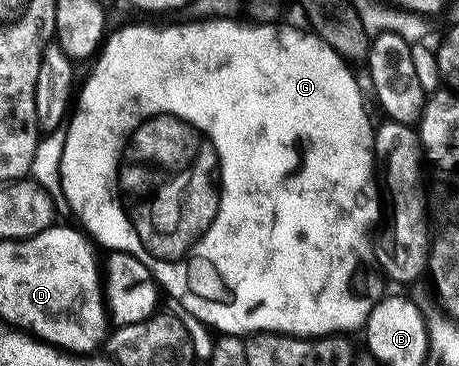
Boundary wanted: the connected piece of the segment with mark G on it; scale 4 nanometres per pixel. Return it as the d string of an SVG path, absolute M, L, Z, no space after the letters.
M185 19L185 22L183 22L183 23L182 23L182 25L125 25L125 26L123 26L123 27L122 27L122 29L117 29L117 30L115 30L115 31L114 31L114 33L113 33L113 30L112 30L112 32L110 32L110 33L109 33L109 34L108 34L108 36L106 36L106 38L105 38L105 40L104 40L104 42L103 42L103 44L102 44L102 46L101 46L101 48L100 48L100 50L99 50L99 52L98 52L98 53L97 53L97 54L96 54L96 57L95 57L95 60L94 60L94 61L93 61L93 62L92 62L92 64L93 64L93 63L94 63L94 65L93 65L93 70L91 70L91 71L90 71L90 73L89 73L89 78L87 78L87 79L86 79L86 81L85 81L85 86L83 86L83 87L82 87L82 89L81 89L81 86L80 86L80 89L79 89L79 92L78 92L78 93L77 93L77 94L76 94L76 97L75 97L75 104L74 104L74 105L73 105L73 106L72 106L72 109L71 109L71 116L70 116L70 117L69 117L69 118L68 118L68 121L67 121L67 124L66 124L66 125L65 125L65 126L64 126L64 129L63 129L63 159L62 159L62 160L61 160L61 186L62 186L62 187L63 187L63 195L64 195L64 196L65 196L65 198L66 198L66 199L67 199L67 203L68 203L68 204L69 204L69 208L68 208L68 212L69 212L69 213L70 213L70 214L72 214L72 213L74 213L74 215L75 215L75 216L77 216L77 217L78 217L78 219L79 219L79 220L81 220L81 222L79 222L79 225L80 225L80 228L81 228L81 229L82 229L82 230L84 230L84 232L85 232L85 233L86 233L86 234L88 234L88 236L89 236L89 237L90 237L90 238L92 238L92 240L93 240L93 241L94 241L94 242L96 242L96 244L97 244L97 245L98 245L98 246L101 246L101 247L104 247L104 245L106 245L106 247L107 247L107 248L106 248L106 250L109 250L109 251L112 251L112 252L115 252L115 253L130 253L130 254L131 254L131 256L133 256L133 257L134 257L134 258L135 258L135 259L139 259L139 263L143 263L143 267L147 267L147 271L151 271L151 275L152 275L152 276L153 276L153 277L154 277L154 278L155 278L155 279L156 279L156 281L157 281L157 283L158 283L158 286L160 286L160 288L161 288L161 289L162 289L162 290L164 290L164 292L165 292L165 293L166 293L166 294L168 294L168 296L169 296L169 293L170 293L170 295L171 295L171 296L173 296L173 297L174 297L174 299L175 299L175 300L177 300L177 301L178 301L178 303L179 303L179 304L181 304L181 305L182 305L182 307L183 307L183 308L185 308L185 310L184 310L184 312L185 312L185 313L186 313L186 314L188 314L188 316L190 316L190 317L194 317L194 318L195 318L195 319L199 319L199 320L200 320L200 321L202 321L202 322L203 322L203 324L204 324L204 325L208 325L208 326L209 326L209 328L210 328L210 330L213 330L213 331L216 331L216 332L217 332L217 333L218 333L218 334L221 334L221 335L252 335L252 334L254 334L254 333L264 333L264 332L266 332L266 333L287 333L287 334L289 334L289 336L291 336L291 337L327 337L327 336L330 336L330 335L349 335L349 334L352 334L352 332L351 332L351 331L352 331L352 329L357 329L357 330L360 330L360 329L361 329L361 328L362 328L362 326L364 326L364 324L365 324L365 321L366 321L366 320L367 320L367 319L368 319L368 315L369 315L369 314L370 314L370 313L371 313L371 311L372 311L372 307L373 307L373 304L374 304L374 302L375 302L375 301L377 301L377 300L378 300L378 297L379 297L379 292L378 292L378 293L377 293L377 277L376 277L376 275L375 275L375 274L373 274L373 273L369 273L369 261L368 261L368 257L369 257L369 253L368 253L368 251L367 251L367 250L365 250L365 248L367 248L367 247L368 247L368 245L369 245L369 232L371 232L371 231L372 231L372 229L373 229L373 224L375 224L375 223L376 223L376 221L377 221L377 220L379 220L379 219L380 219L380 217L381 217L381 201L380 201L380 199L379 199L379 198L377 198L377 185L376 185L376 183L375 183L375 182L373 182L373 169L374 169L374 173L375 173L375 158L374 158L374 155L373 155L373 135L374 135L374 132L375 132L375 125L374 125L374 122L372 122L372 123L371 123L371 122L369 122L369 113L368 113L368 111L367 111L367 110L365 110L365 101L364 101L364 99L363 99L363 98L361 98L361 89L360 89L360 87L359 87L359 86L357 86L357 81L356 81L356 79L355 79L355 78L353 78L353 73L352 73L352 71L351 71L351 70L349 70L349 69L348 69L348 68L350 68L350 66L349 66L349 65L348 65L348 64L347 64L347 61L346 61L346 59L345 59L345 58L343 58L343 57L340 57L340 56L339 56L339 54L337 54L337 53L336 53L336 52L335 52L335 51L334 51L334 49L332 49L332 47L330 47L330 46L329 46L329 44L327 44L327 43L326 43L326 42L325 42L325 41L324 41L324 39L322 39L322 38L321 38L321 37L318 37L318 36L317 36L317 34L316 34L316 33L314 33L314 32L312 32L312 31L306 31L306 30L305 30L305 29L304 29L304 28L302 28L302 29L303 29L303 30L301 30L301 29L292 29L292 27L291 27L291 26L289 26L289 25L285 25L285 24L286 24L286 23L274 23L274 24L272 24L272 25L263 25L263 24L260 24L260 23L248 23L248 24L249 24L249 25L244 25L244 23L243 23L243 22L244 22L244 20L241 20L241 19L230 19L230 20L228 20L228 21L203 21L203 20L200 20L200 19Z

